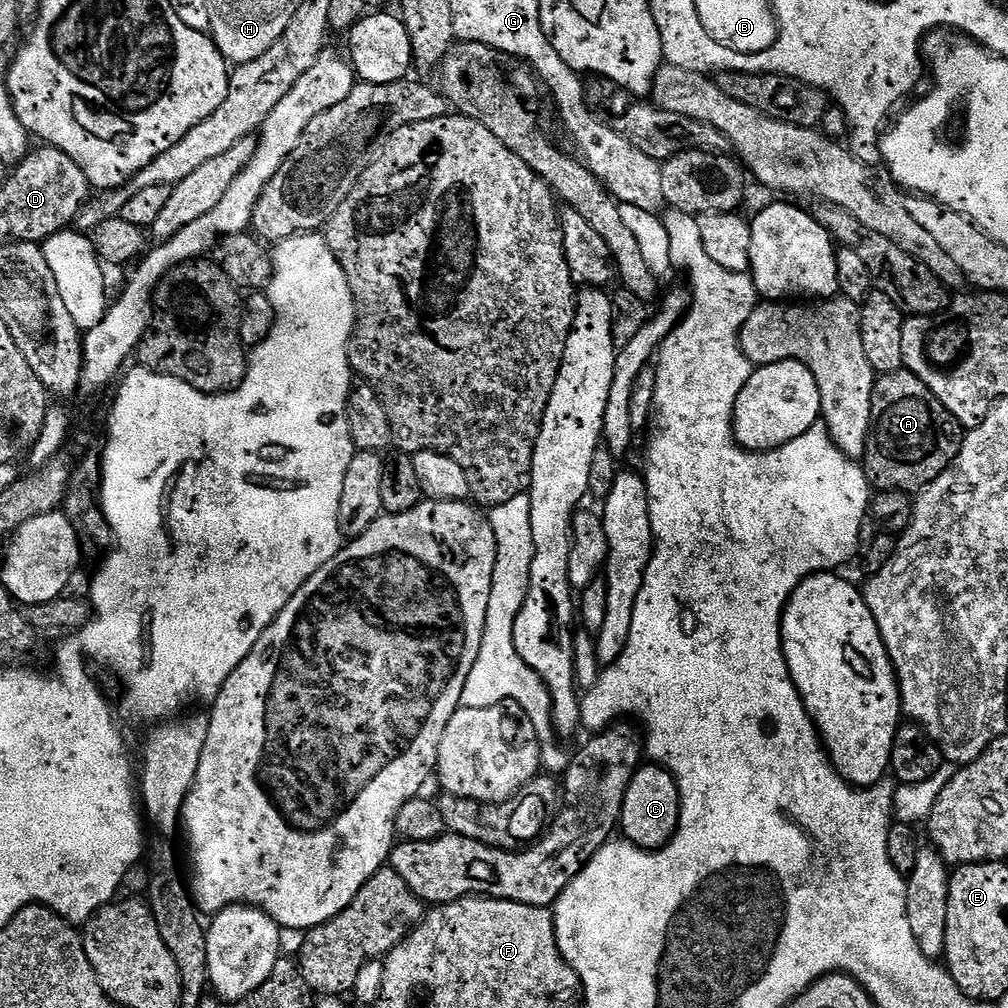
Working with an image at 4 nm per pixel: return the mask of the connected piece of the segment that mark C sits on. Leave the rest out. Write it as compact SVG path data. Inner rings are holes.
M648 762L637 768L636 773L632 775L630 786L626 790L626 798L622 802L622 810L620 811L619 827L622 832L624 828L625 834L623 833L623 835L626 837L627 843L629 845L637 844L635 847L640 850L659 850L676 835L679 826L680 787L676 785L676 779L673 778L671 772L667 772L655 762Z

